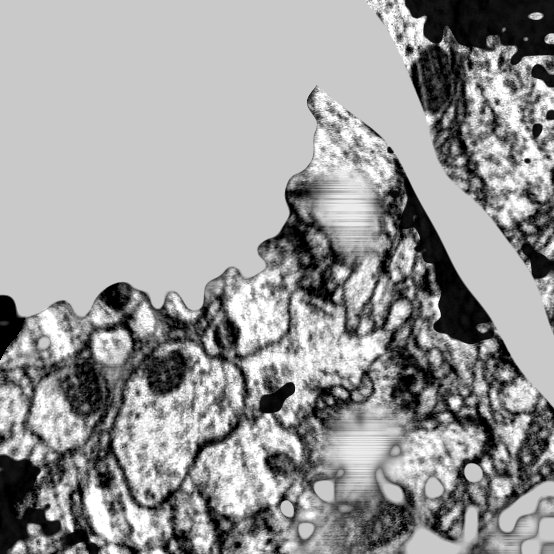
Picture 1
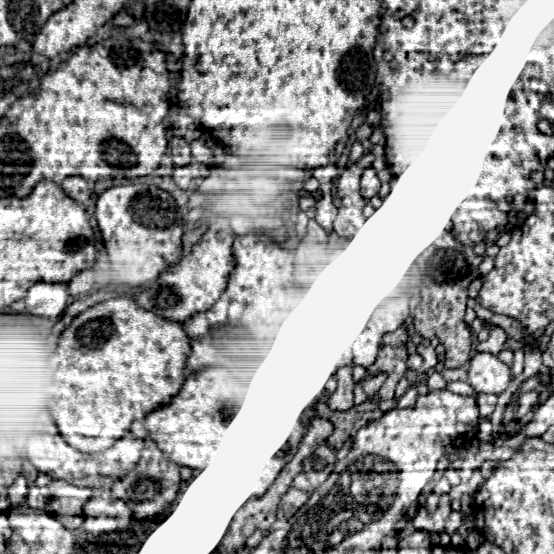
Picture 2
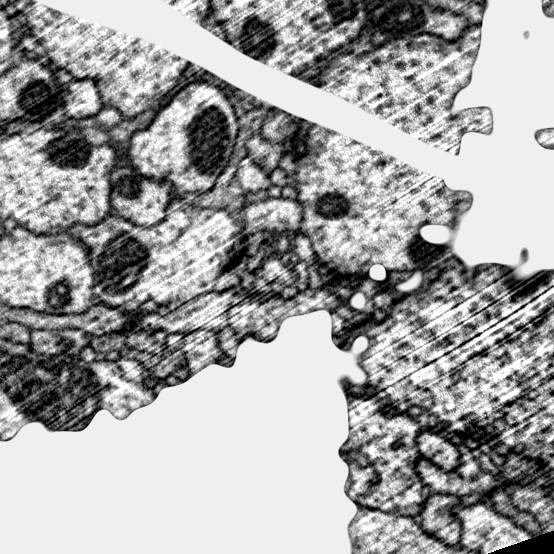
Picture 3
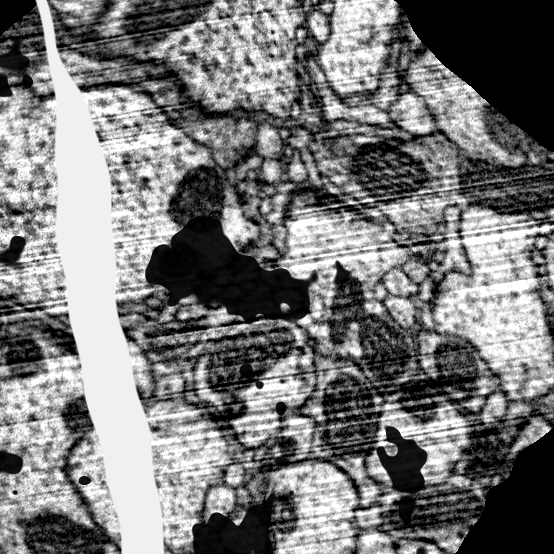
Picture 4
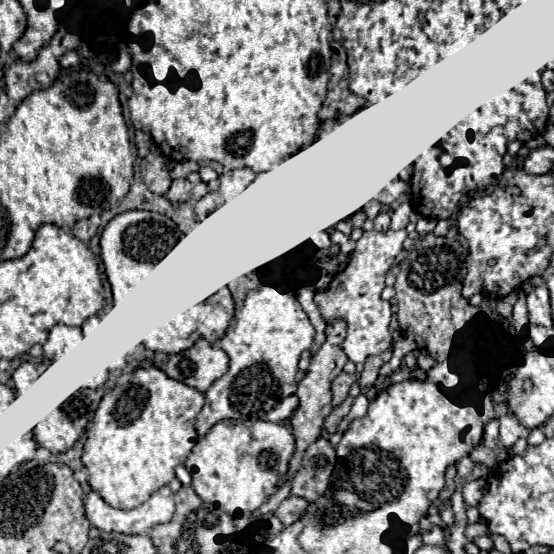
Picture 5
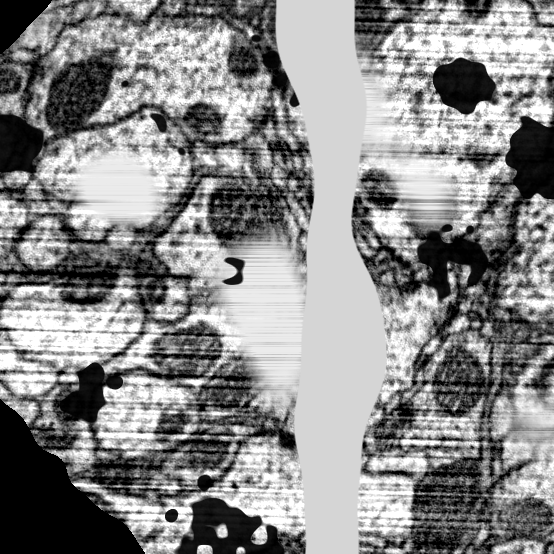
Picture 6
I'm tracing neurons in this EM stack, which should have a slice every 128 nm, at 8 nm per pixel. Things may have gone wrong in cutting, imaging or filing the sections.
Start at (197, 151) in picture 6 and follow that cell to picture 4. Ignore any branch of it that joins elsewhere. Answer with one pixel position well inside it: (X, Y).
(171, 388)

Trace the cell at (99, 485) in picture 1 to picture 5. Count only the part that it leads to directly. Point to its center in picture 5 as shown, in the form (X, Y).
(159, 510)

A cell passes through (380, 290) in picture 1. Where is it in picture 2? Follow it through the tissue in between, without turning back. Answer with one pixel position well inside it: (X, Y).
(326, 213)

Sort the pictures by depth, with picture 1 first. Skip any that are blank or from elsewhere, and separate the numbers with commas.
1, 2, 3, 5, 6, 4

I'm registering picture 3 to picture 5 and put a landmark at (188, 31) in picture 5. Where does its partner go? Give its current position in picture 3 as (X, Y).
(430, 84)

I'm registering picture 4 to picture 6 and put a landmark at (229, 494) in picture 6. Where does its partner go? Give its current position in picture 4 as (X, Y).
(488, 349)

